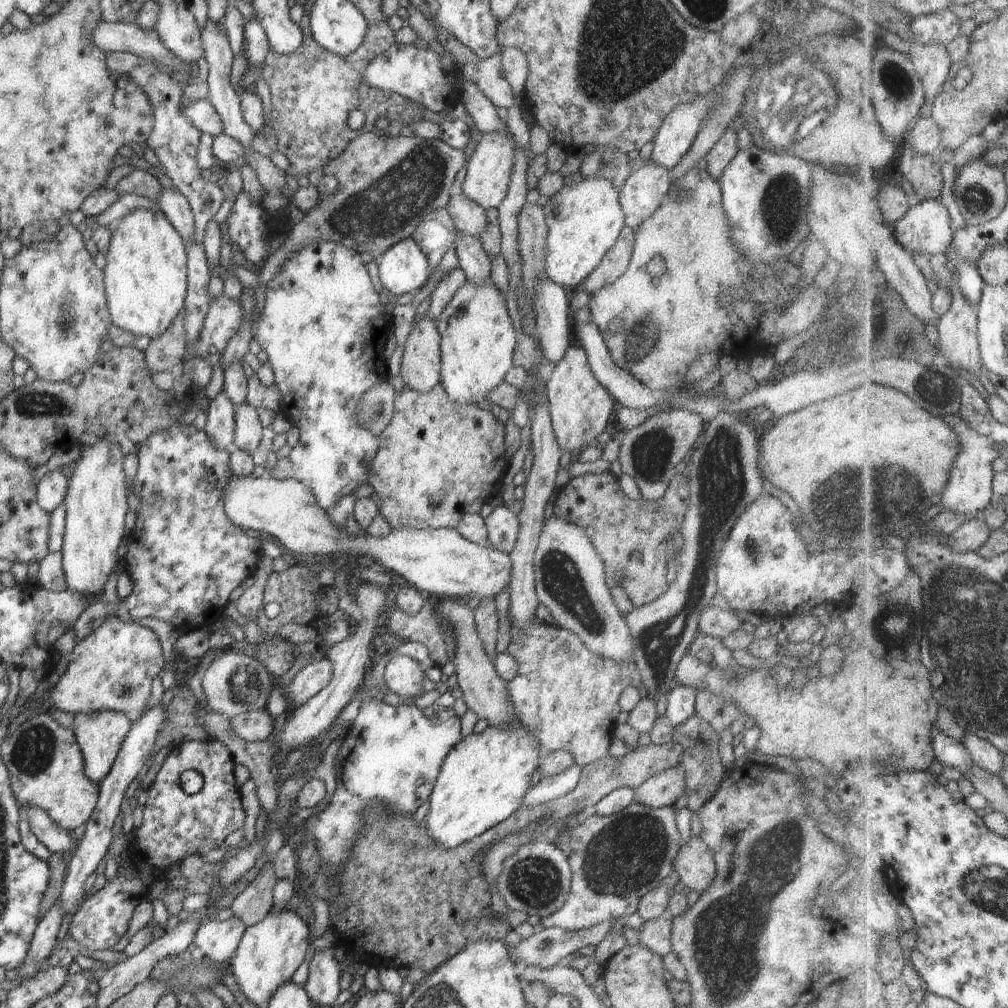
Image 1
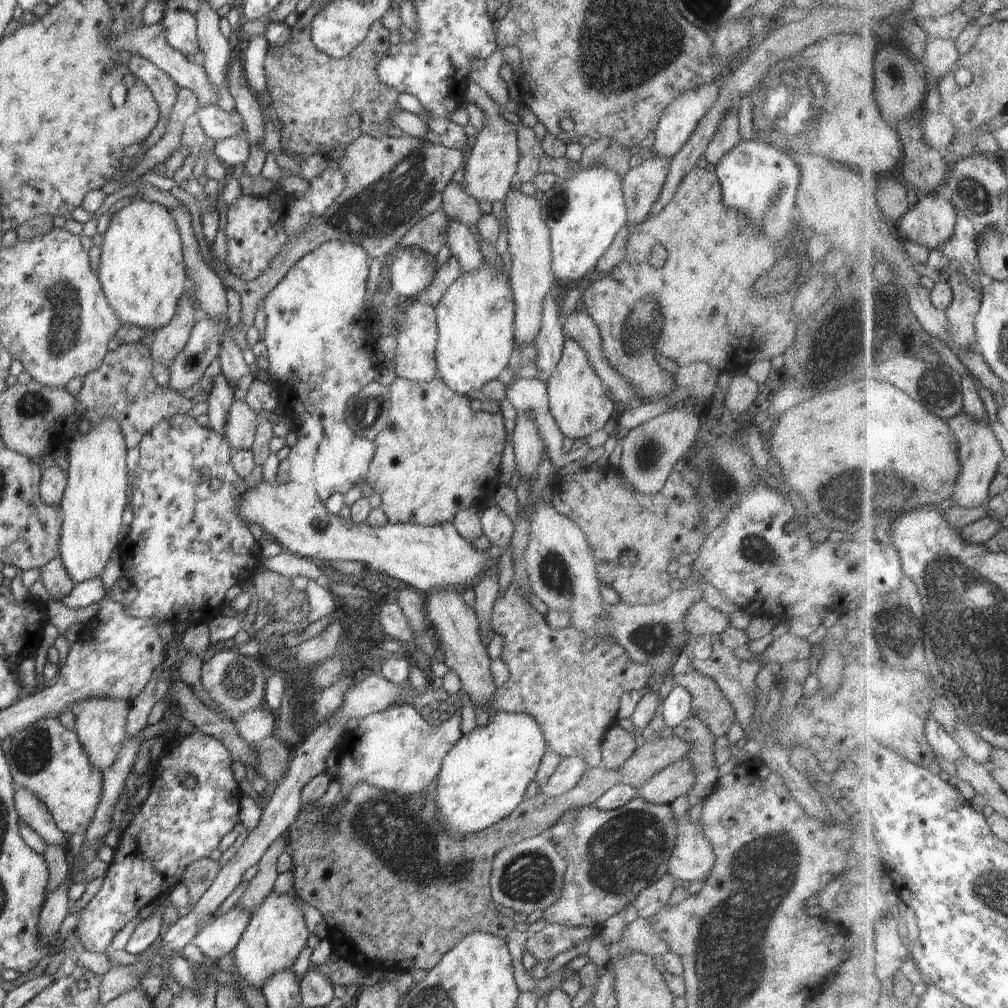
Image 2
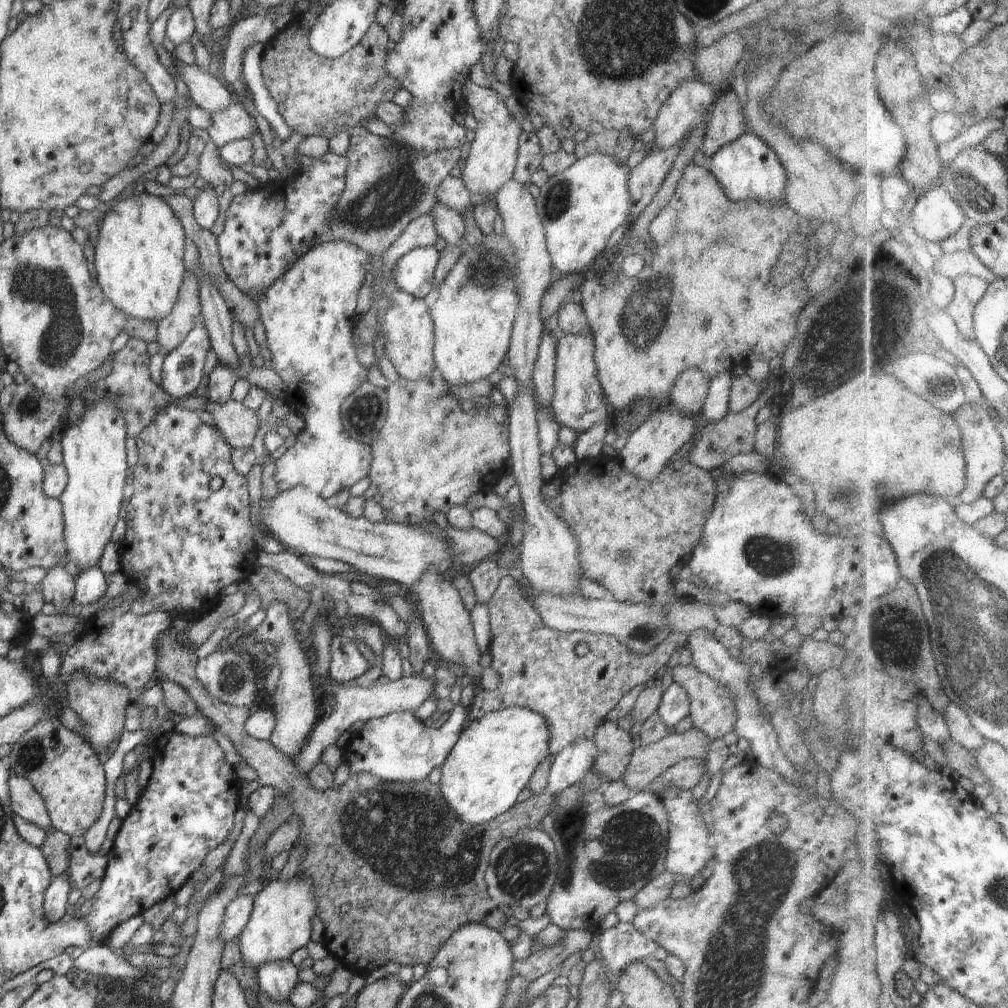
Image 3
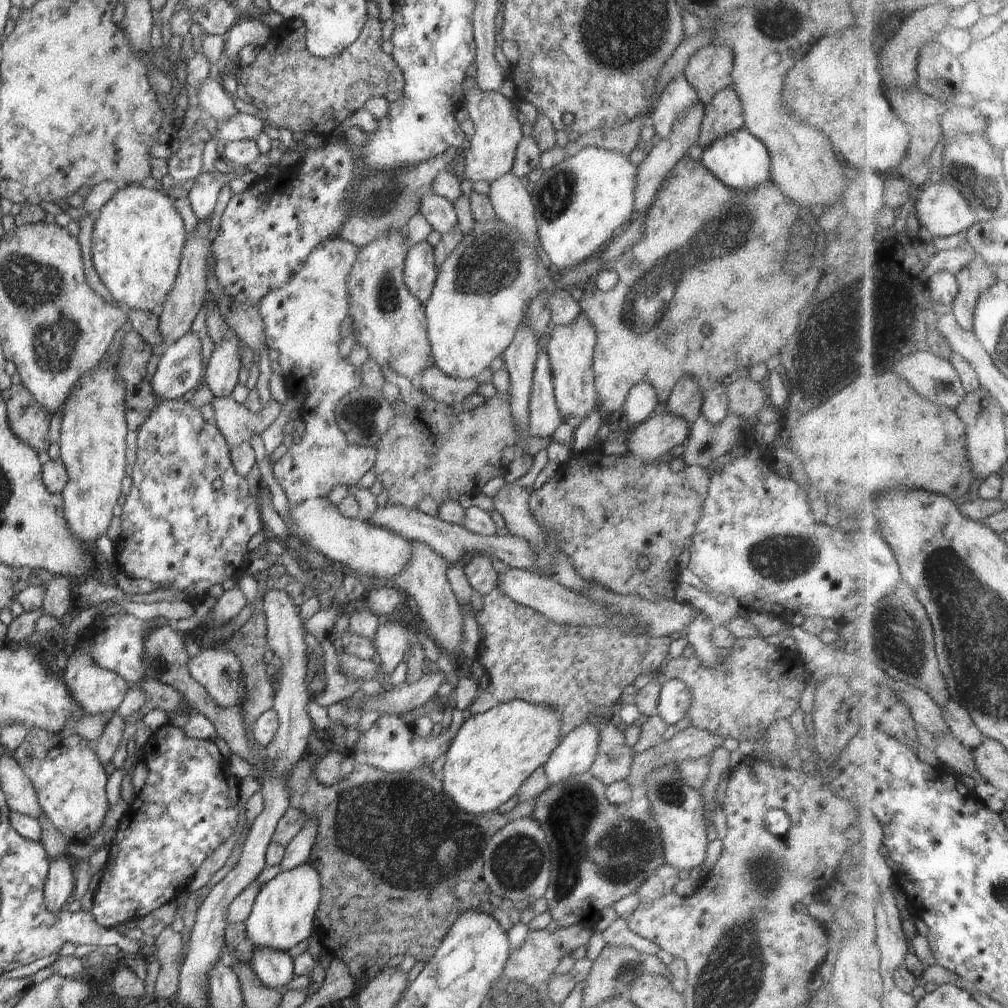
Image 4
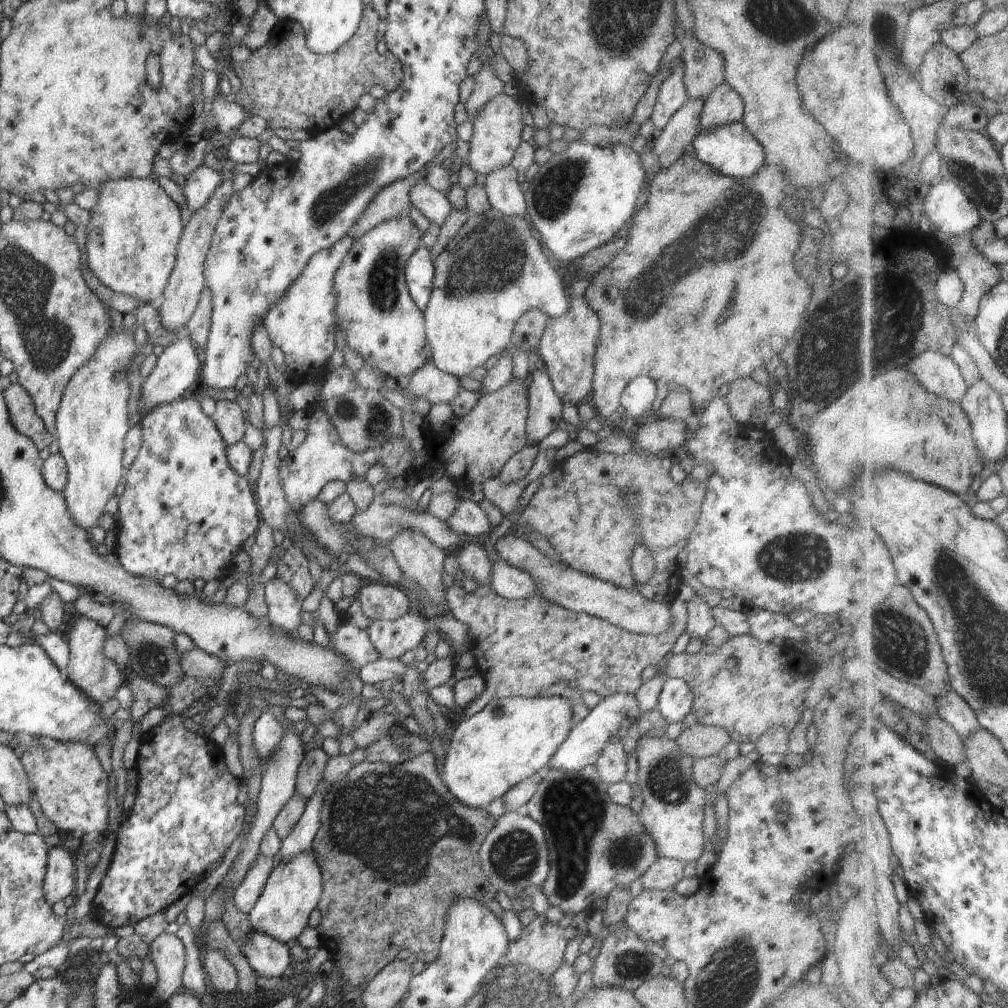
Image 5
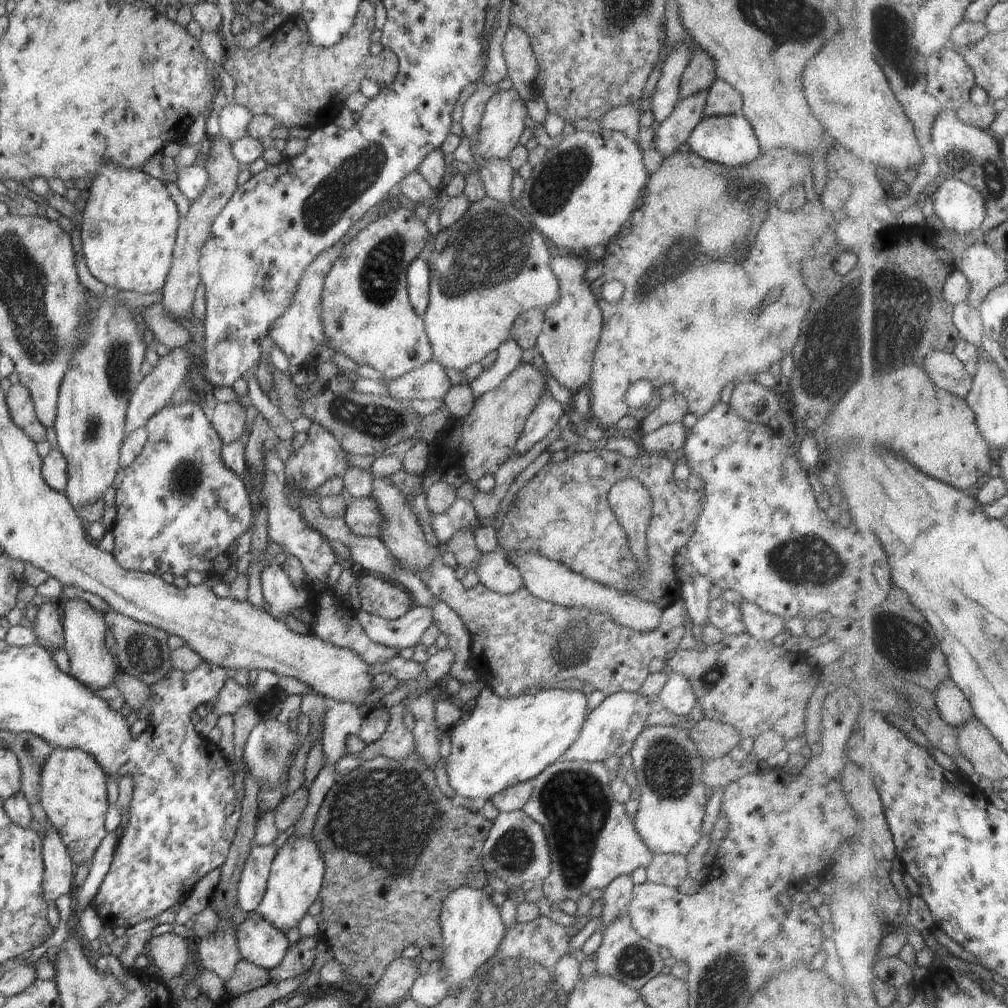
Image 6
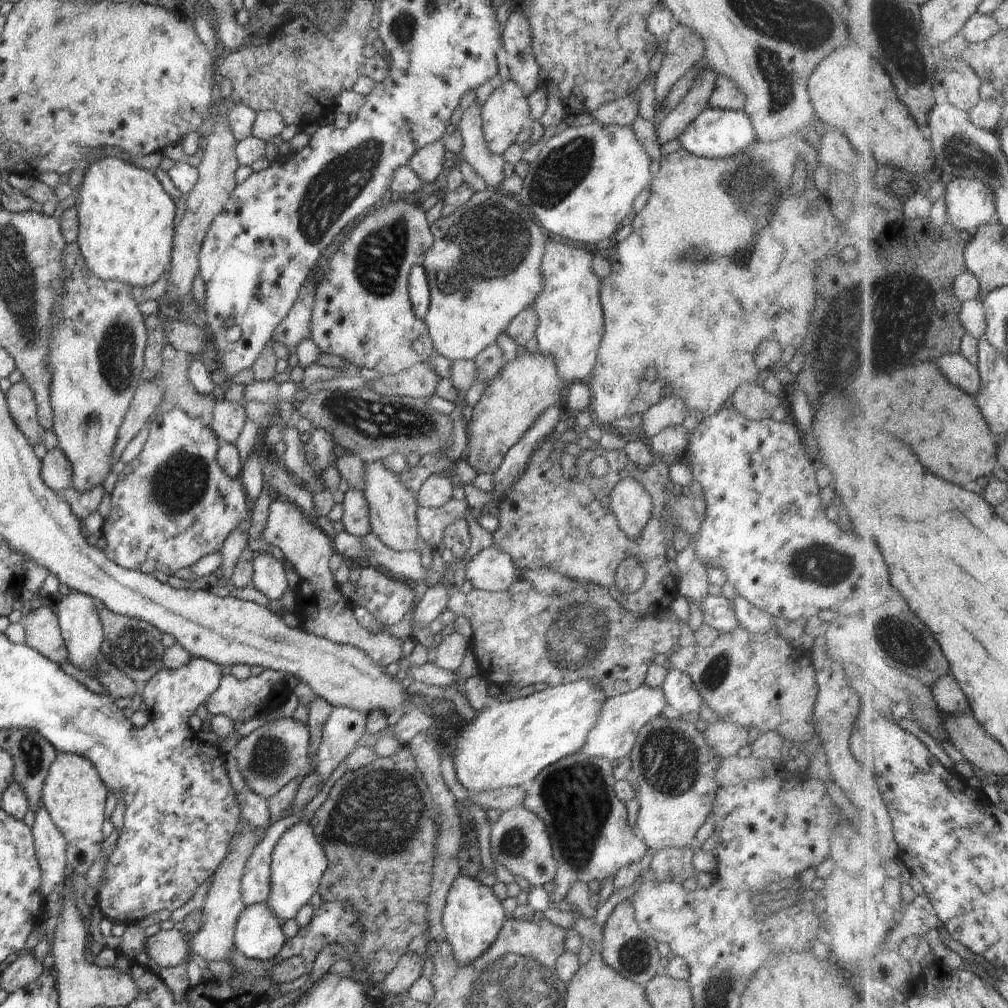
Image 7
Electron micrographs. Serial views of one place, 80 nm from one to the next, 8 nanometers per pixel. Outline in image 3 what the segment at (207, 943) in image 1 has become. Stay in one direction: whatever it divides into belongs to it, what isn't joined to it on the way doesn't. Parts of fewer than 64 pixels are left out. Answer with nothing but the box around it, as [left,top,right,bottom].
[220,895,253,944]

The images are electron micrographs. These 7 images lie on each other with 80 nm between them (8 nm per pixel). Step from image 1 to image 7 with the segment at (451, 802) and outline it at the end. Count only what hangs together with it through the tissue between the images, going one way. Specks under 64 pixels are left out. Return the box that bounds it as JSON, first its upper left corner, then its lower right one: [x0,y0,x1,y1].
[449,679,607,792]

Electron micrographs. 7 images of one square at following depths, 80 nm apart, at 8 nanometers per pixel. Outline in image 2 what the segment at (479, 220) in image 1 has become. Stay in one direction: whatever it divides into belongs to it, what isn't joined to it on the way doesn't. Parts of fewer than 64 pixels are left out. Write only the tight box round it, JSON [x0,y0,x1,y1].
[441,181,482,228]

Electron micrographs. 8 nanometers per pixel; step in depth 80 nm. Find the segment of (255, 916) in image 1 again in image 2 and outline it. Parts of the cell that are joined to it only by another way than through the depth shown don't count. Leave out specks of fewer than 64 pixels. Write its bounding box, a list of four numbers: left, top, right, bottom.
[236,832,291,915]

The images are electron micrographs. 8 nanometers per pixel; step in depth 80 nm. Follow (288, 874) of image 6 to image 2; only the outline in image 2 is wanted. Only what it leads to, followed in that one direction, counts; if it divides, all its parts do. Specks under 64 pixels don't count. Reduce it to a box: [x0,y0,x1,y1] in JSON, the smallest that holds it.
[232,891,311,990]

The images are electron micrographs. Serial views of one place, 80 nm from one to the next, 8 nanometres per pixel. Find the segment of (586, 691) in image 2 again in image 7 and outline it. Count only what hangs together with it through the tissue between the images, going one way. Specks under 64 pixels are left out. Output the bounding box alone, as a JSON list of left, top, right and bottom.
[330,531,680,697]

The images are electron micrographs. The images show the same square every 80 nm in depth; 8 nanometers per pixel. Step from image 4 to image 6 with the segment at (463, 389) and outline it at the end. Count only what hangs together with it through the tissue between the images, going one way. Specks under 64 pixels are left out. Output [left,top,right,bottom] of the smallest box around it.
[386,360,451,402]

